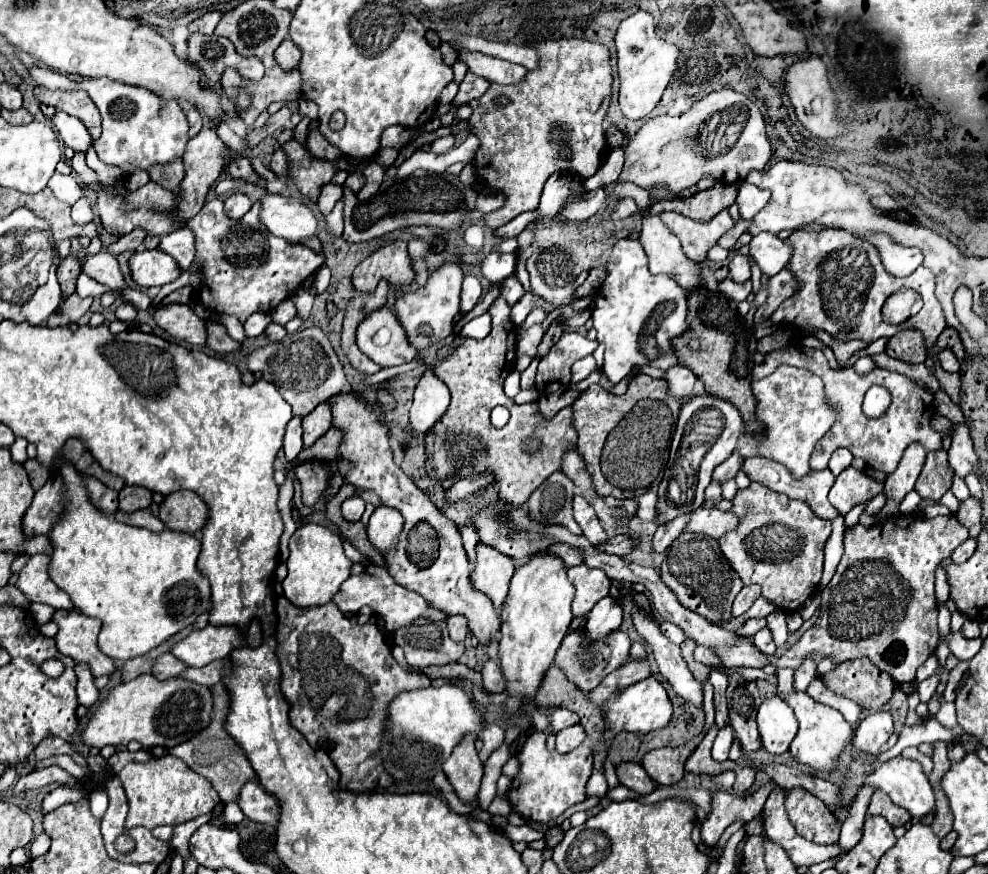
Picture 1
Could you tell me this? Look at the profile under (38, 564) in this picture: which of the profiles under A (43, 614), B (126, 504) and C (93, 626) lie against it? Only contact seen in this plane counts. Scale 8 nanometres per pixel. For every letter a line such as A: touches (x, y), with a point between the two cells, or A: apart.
A: touches (44, 604)
B: apart
C: touches (64, 608)

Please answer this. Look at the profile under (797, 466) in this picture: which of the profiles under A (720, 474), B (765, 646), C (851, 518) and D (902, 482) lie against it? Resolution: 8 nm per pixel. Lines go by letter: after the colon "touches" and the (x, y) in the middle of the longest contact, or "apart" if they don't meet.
A: touches (740, 453)
B: apart
C: apart
D: apart

